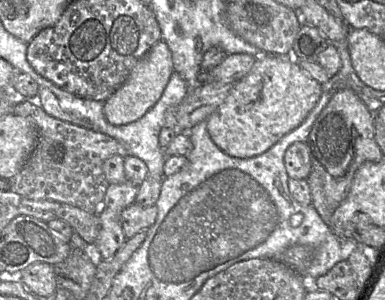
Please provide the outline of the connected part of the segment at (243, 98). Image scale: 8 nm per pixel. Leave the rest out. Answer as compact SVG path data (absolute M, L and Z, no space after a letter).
M268 54L255 57L250 72L232 85L223 104L206 119L213 142L227 155L240 159L263 154L284 135L297 128L316 106L322 94L322 84L302 70L297 56L292 59Z

